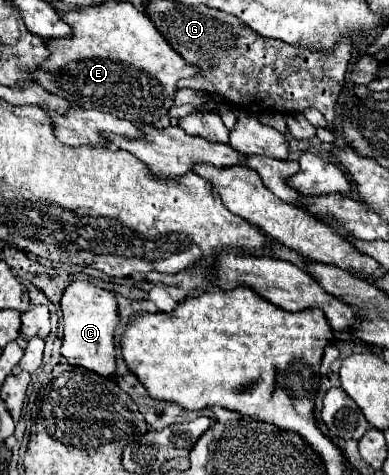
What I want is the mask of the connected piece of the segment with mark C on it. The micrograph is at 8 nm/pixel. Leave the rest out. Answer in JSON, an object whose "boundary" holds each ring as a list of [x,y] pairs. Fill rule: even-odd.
{"boundary":[[[73,281],[61,297],[63,345],[61,355],[71,363],[99,375],[115,373],[115,327],[119,323],[115,295],[91,281]]]}

